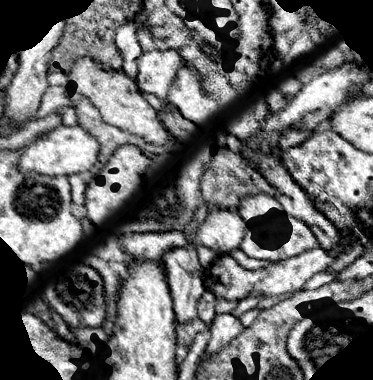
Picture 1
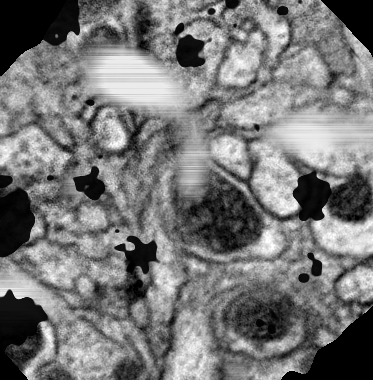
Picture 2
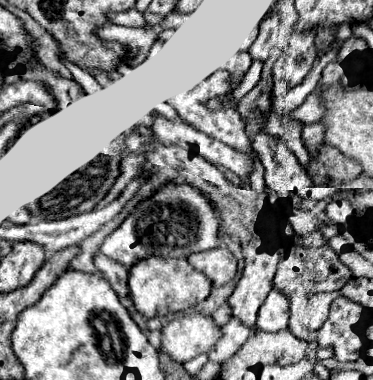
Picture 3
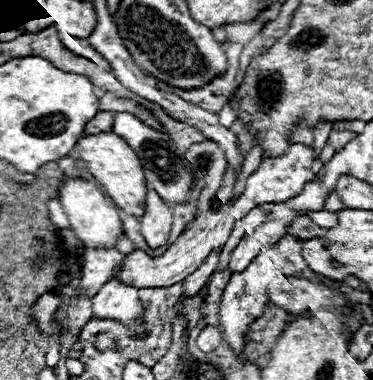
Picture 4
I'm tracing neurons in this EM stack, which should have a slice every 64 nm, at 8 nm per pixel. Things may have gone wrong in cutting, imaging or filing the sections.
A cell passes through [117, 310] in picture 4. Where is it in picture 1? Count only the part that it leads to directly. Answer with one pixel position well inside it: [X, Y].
[155, 68]

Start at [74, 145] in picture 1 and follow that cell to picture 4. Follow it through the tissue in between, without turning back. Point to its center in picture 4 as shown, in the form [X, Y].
[92, 216]

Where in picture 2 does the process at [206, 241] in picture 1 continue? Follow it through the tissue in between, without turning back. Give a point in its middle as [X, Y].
[115, 239]

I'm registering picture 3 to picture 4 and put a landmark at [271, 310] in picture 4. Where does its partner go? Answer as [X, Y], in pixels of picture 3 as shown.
[300, 146]

